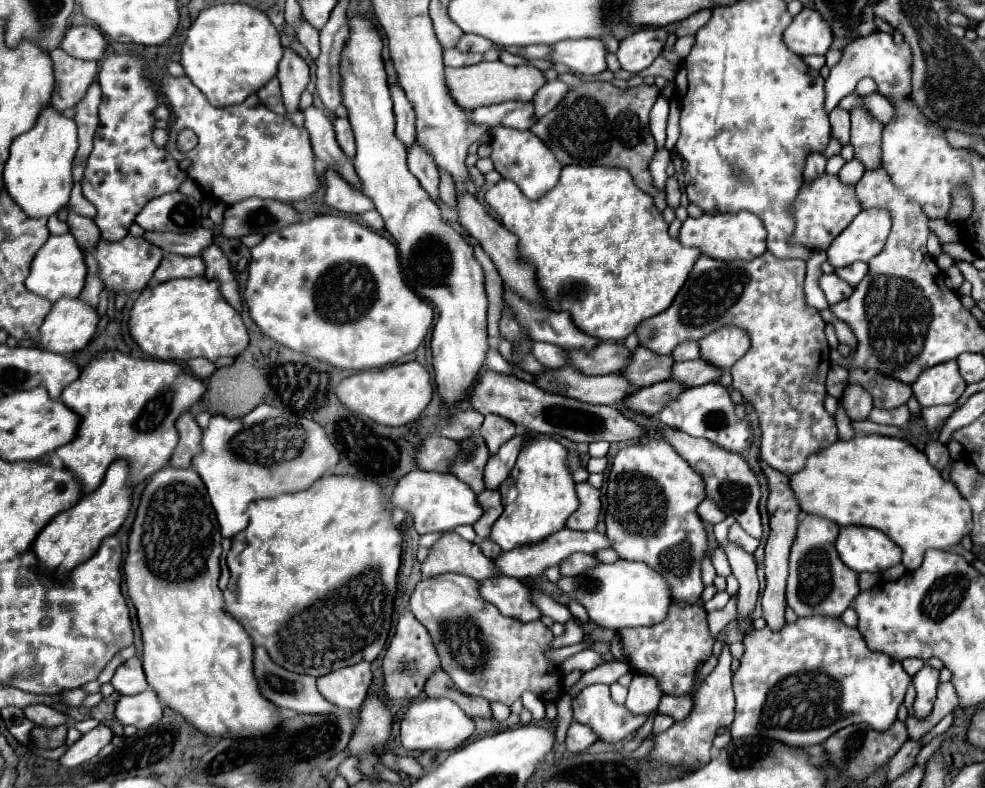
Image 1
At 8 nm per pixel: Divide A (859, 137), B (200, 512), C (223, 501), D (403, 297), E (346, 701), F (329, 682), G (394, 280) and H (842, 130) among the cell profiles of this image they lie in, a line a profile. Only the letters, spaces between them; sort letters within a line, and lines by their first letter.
A
B
C
D G
E F
H

